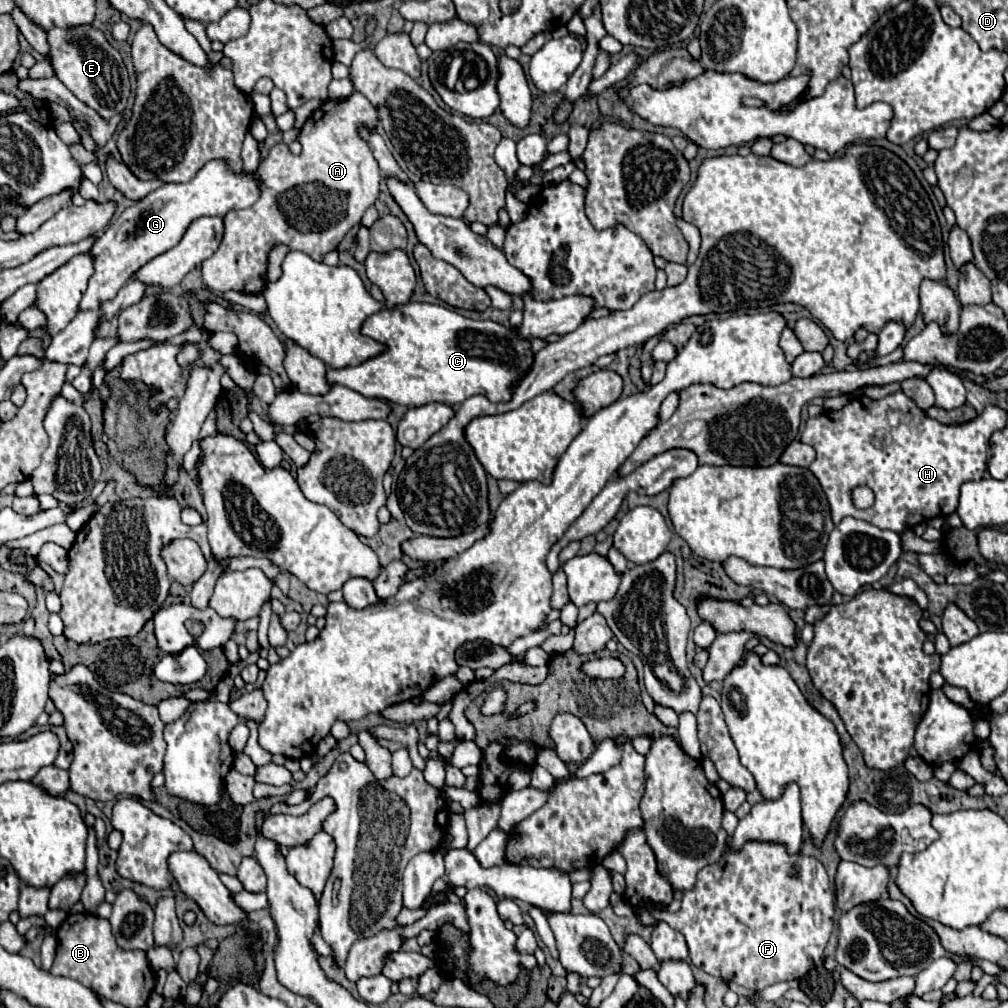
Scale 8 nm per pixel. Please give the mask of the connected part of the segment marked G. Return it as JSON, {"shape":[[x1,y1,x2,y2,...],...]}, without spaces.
{"shape":[[213,159,205,163,189,183,167,183,151,191,147,197,125,209,117,221,95,241,91,249,95,257,95,273,89,279,89,287,79,309,97,309,103,301,113,299,121,285,125,285,137,269,141,269,153,257,175,247,195,219,223,217,227,211,251,207,255,199,259,199,257,171,237,173,227,165,225,159]]}

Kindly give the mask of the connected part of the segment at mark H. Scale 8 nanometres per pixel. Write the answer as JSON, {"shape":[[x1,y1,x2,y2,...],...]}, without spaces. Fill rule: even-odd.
{"shape":[[903,391,889,395,881,401,867,397,851,401,841,411,825,411,821,417,811,417,805,423,801,441,817,451,811,463,811,473,819,479,829,505,833,523,839,525,845,517,863,519,879,529,903,533,933,517,951,515,959,505,961,485,967,481,979,481,987,469,987,443,991,435,1007,425,1007,413,999,407,987,407,977,419,963,425,943,425,929,419],[859,485,867,485,875,493,875,505,869,509,857,509,851,499,851,491]]}

